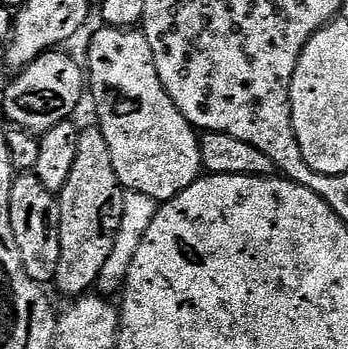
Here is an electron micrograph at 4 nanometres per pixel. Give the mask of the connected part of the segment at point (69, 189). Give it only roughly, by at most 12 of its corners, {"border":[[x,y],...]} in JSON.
{"border":[[79,135],[57,197],[64,298],[96,288],[124,192],[105,135]]}

